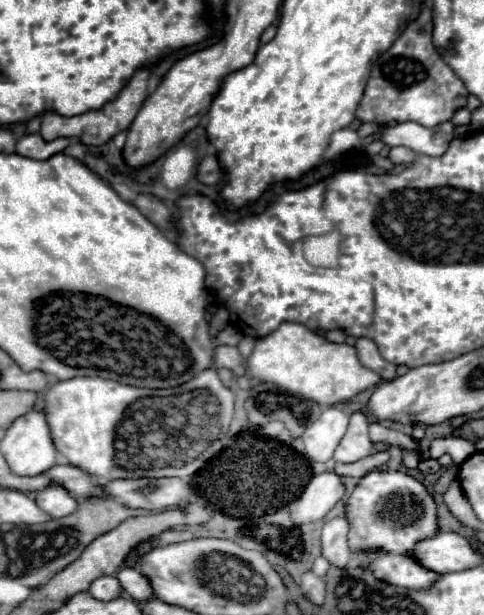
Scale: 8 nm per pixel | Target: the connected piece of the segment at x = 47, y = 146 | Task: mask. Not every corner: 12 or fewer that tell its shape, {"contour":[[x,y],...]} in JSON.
{"contour":[[40,133],[24,135],[16,153],[48,159],[68,147],[66,139],[44,141]]}

